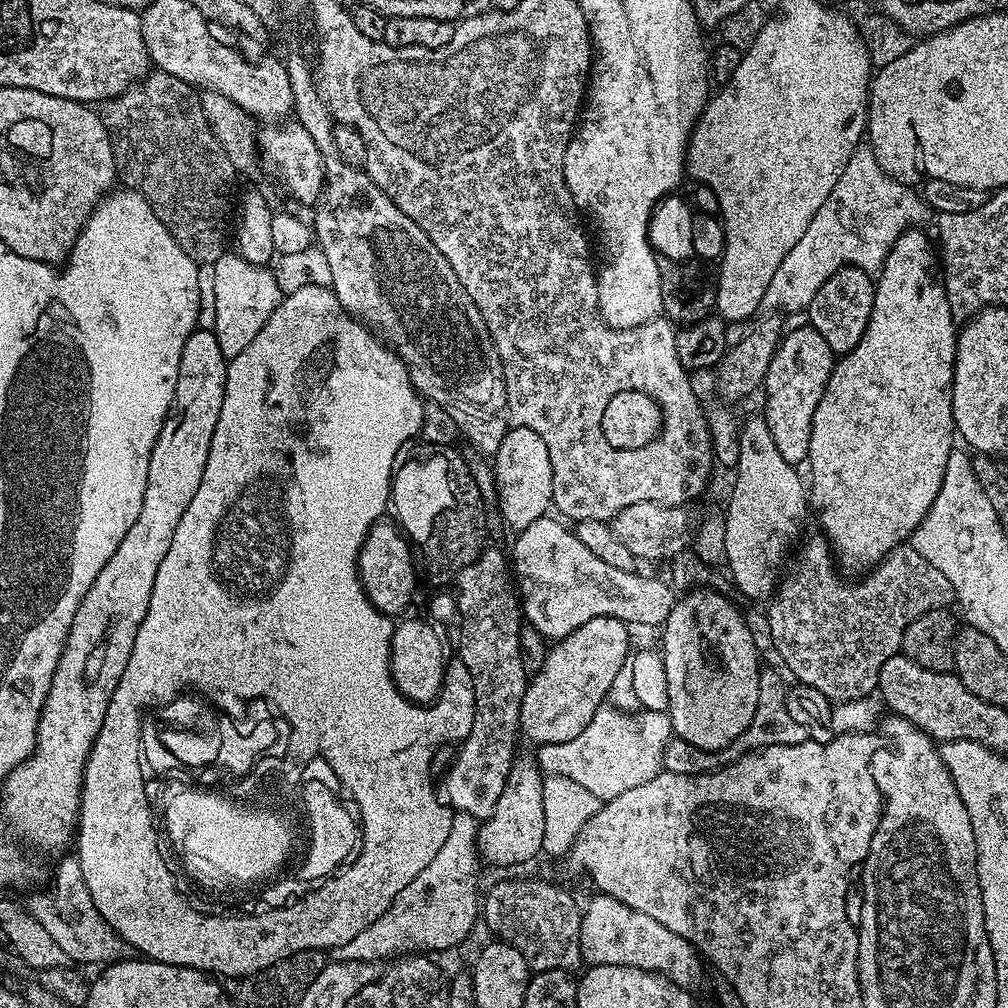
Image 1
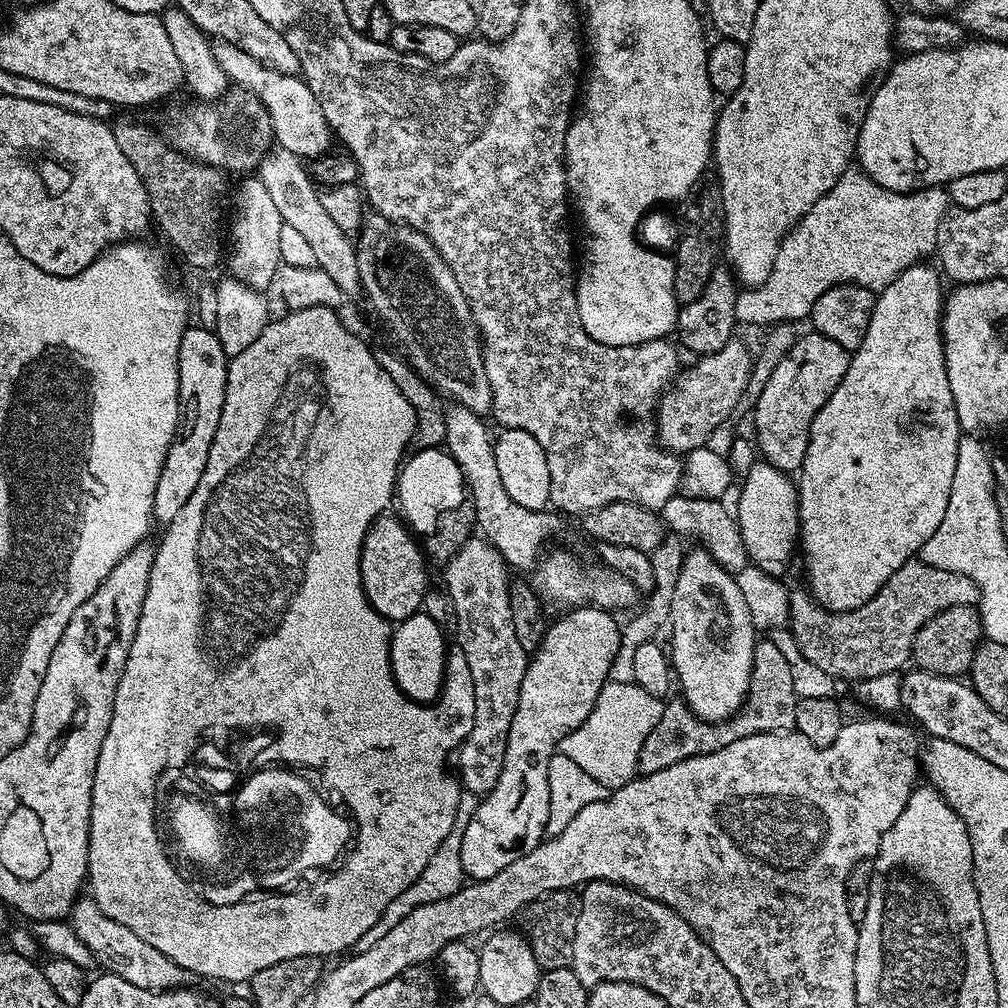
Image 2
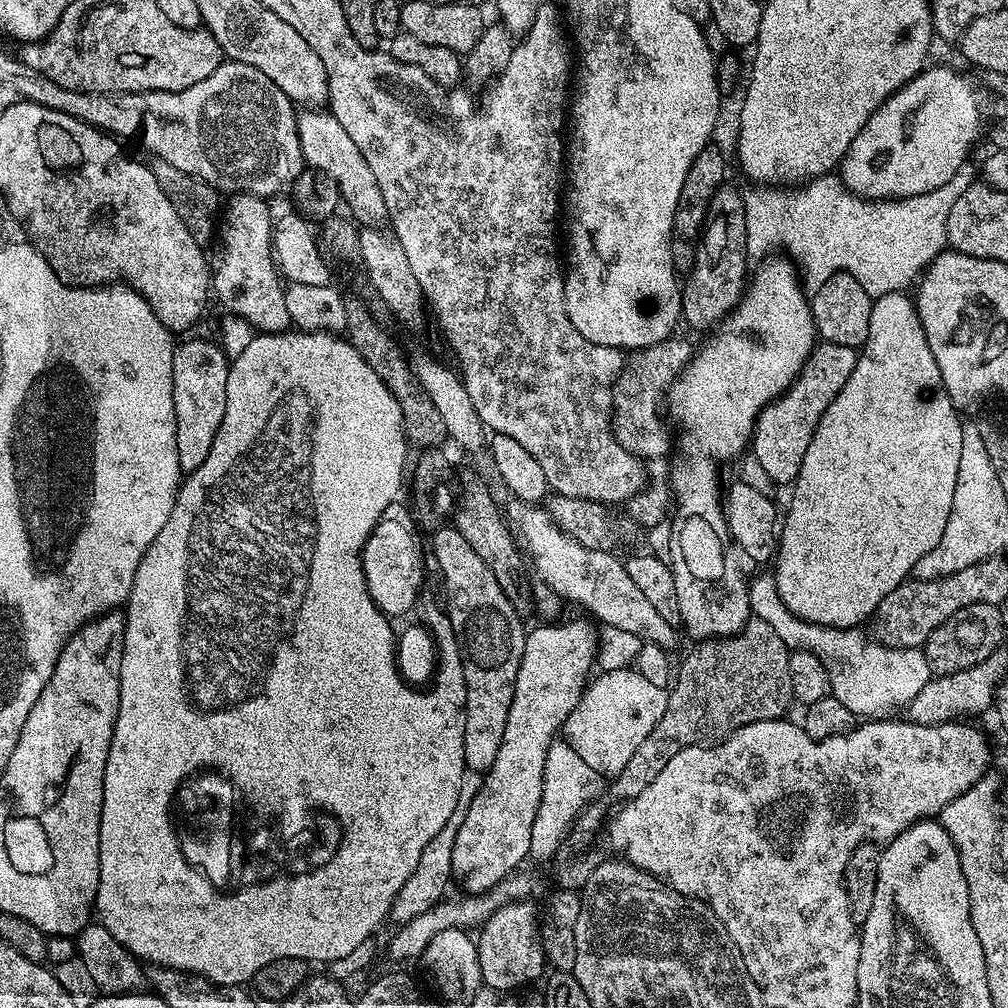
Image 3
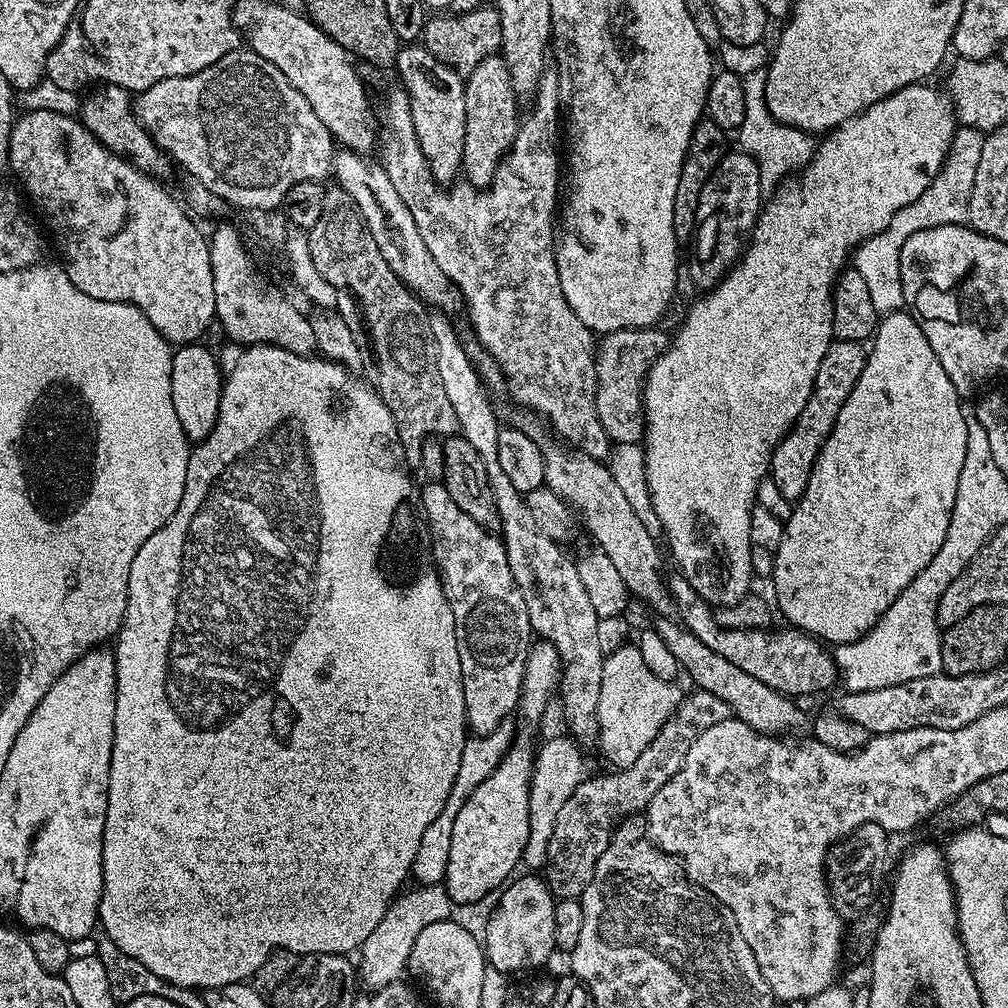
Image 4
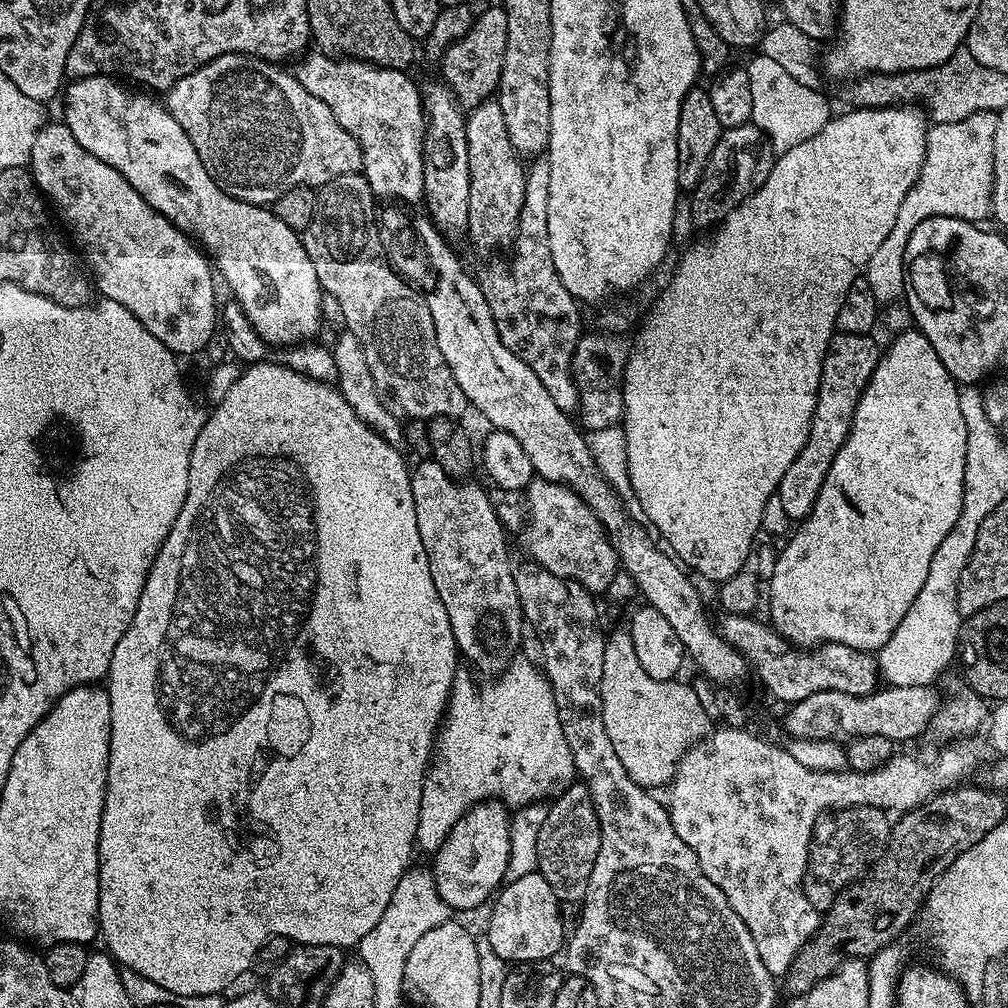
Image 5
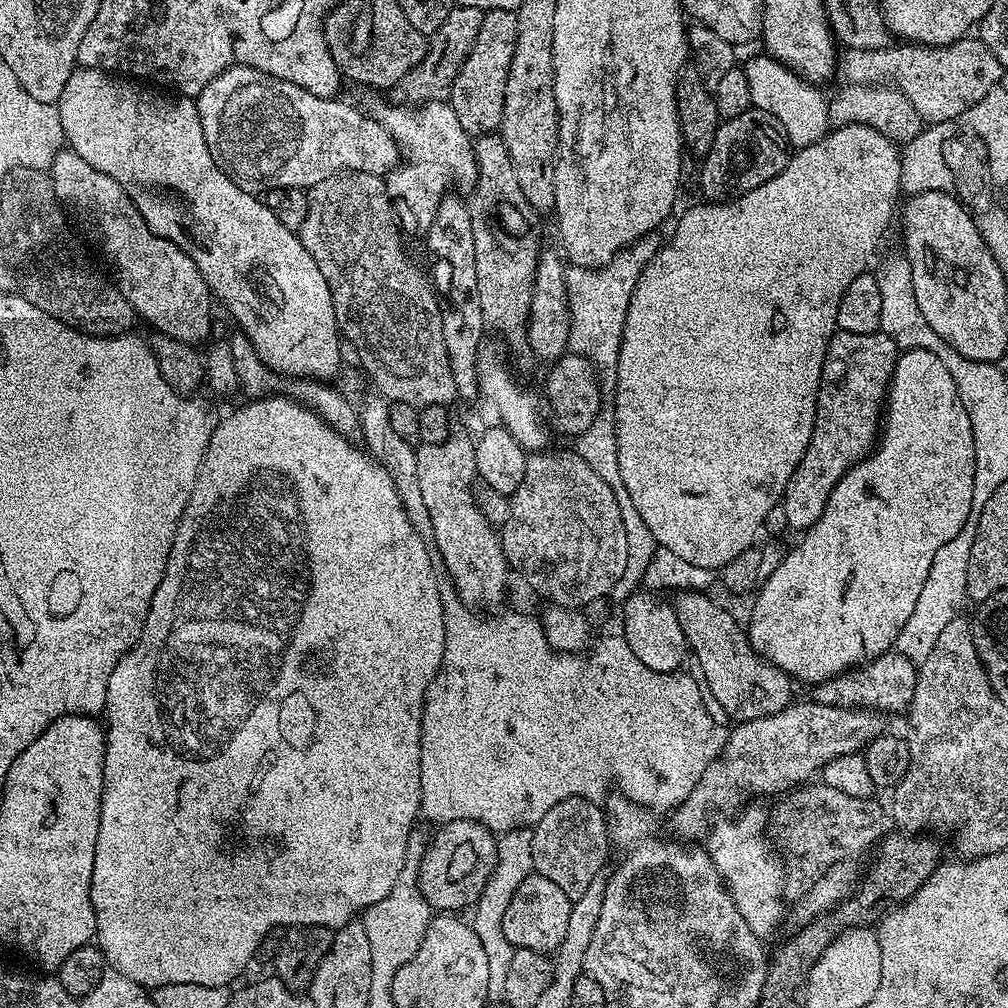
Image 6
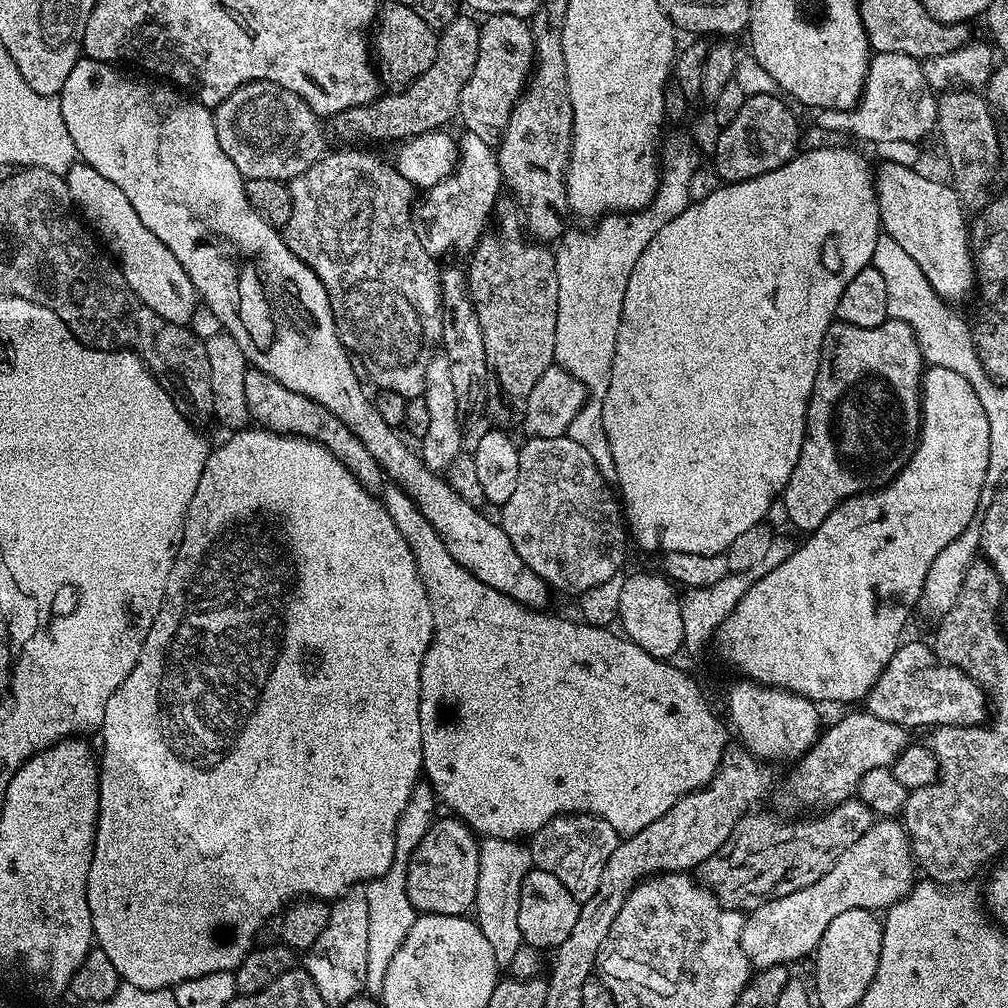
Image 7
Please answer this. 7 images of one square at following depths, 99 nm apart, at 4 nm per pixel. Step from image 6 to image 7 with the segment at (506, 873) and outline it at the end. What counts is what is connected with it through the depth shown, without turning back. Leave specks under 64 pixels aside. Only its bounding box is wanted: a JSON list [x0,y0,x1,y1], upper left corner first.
[474,836,533,966]

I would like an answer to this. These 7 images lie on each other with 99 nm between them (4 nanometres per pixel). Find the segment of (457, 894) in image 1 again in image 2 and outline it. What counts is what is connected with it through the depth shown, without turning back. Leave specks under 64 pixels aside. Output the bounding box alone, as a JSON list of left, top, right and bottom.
[355,791,474,952]

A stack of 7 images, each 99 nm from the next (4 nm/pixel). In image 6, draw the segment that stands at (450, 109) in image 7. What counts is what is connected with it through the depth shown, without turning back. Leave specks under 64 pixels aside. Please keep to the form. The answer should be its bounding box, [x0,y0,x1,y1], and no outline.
[398,6,485,106]

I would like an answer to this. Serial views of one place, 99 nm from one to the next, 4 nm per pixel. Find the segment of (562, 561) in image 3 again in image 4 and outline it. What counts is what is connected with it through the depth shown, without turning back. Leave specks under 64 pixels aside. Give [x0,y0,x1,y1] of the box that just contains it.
[654,617,809,737]

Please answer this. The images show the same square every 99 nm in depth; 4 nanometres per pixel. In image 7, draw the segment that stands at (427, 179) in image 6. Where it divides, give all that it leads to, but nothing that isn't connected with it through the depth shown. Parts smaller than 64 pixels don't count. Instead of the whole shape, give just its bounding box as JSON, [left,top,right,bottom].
[414,131,502,258]

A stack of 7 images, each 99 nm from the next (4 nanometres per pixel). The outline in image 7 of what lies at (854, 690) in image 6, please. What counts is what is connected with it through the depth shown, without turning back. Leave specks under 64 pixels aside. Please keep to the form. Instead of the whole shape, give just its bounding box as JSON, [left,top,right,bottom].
[866,639,990,730]

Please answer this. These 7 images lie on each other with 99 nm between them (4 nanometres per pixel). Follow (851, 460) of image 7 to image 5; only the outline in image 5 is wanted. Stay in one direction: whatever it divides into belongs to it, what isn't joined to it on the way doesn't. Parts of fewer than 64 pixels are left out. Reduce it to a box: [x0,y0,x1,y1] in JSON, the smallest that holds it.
[778,331,882,522]

